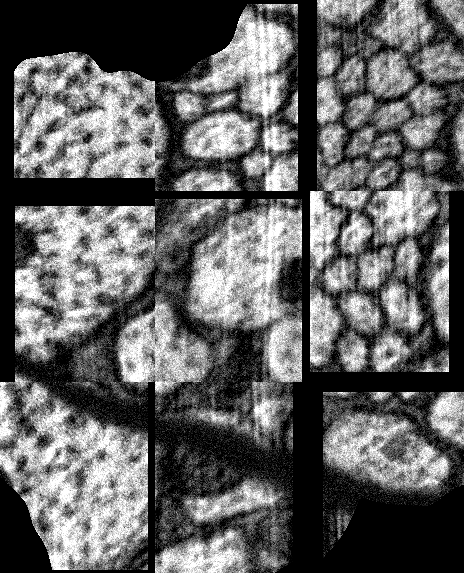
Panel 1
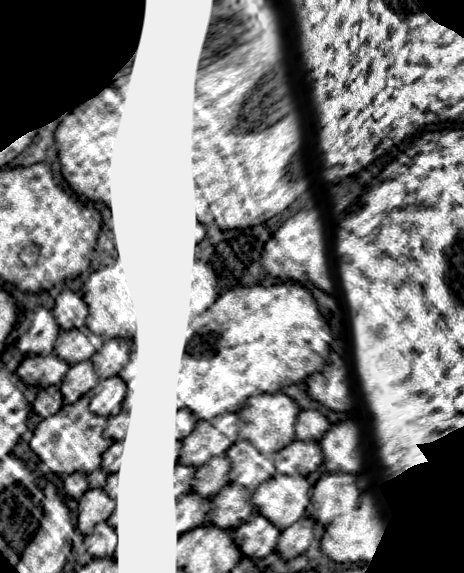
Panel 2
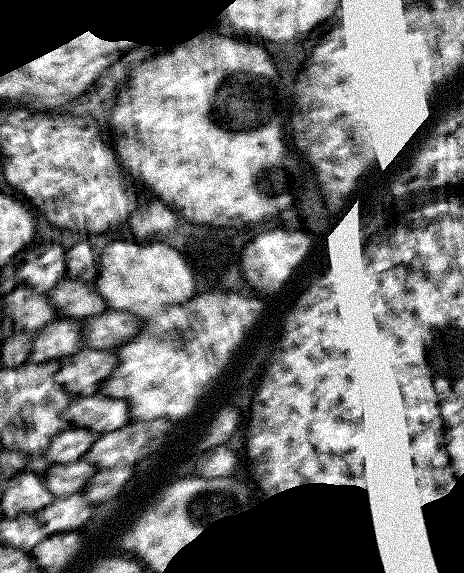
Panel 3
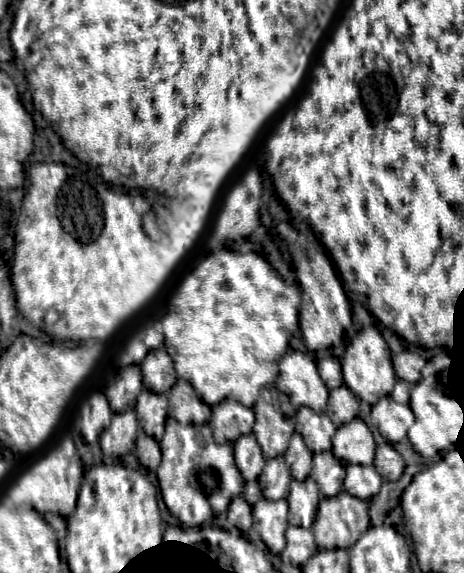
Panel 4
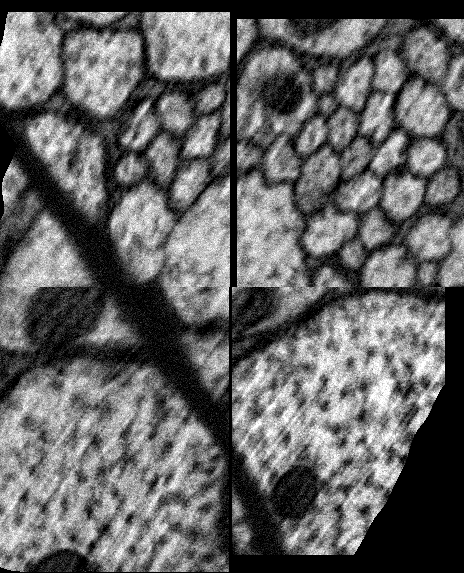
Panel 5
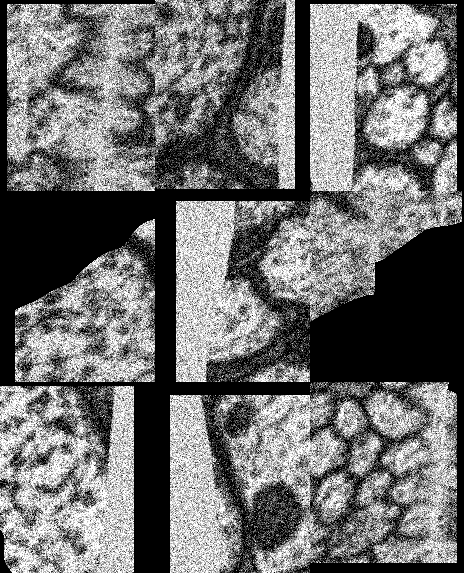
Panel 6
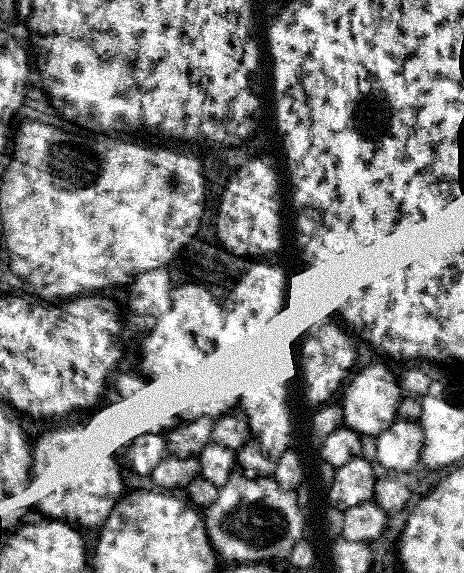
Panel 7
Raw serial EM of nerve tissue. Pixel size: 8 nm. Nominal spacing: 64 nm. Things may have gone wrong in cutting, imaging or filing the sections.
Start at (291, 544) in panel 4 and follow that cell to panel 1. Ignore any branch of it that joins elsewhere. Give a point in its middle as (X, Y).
(423, 98)

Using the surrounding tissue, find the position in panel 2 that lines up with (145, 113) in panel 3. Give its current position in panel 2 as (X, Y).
(86, 152)

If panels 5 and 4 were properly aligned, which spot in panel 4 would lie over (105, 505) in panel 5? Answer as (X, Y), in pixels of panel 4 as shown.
(195, 61)

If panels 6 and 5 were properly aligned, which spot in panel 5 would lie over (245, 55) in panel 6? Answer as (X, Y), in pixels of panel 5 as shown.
(245, 359)

